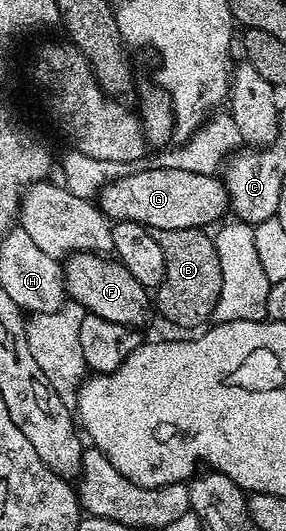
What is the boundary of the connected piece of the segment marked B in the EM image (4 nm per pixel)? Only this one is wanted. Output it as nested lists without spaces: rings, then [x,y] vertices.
[[[191,227],[182,230],[160,230],[153,232],[161,248],[165,270],[162,281],[154,291],[154,307],[170,323],[182,329],[205,326],[215,314],[216,303],[221,291],[221,269],[217,259],[215,240],[203,228]]]

